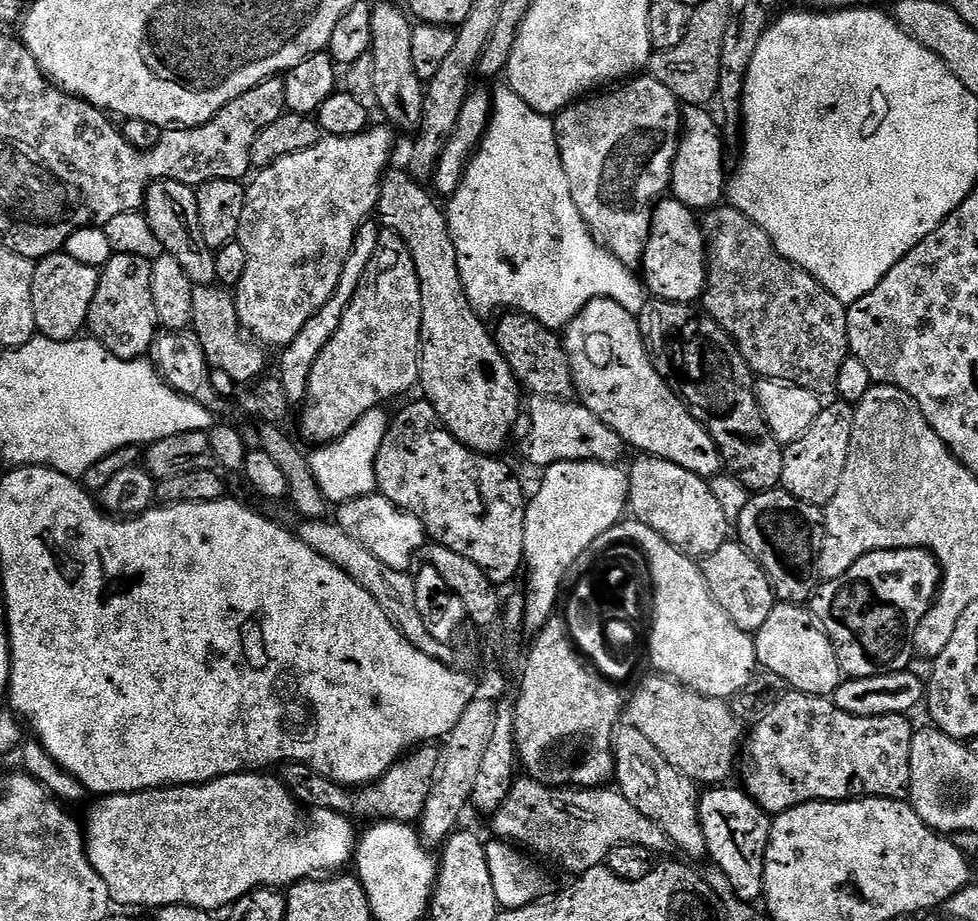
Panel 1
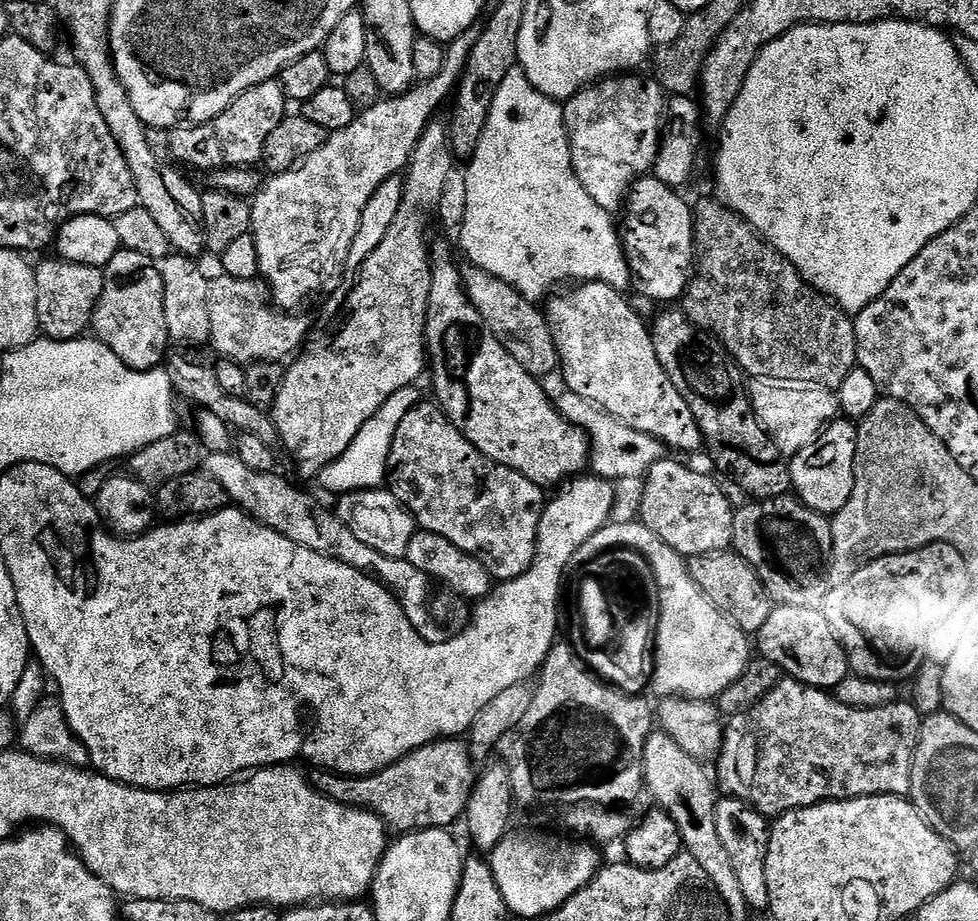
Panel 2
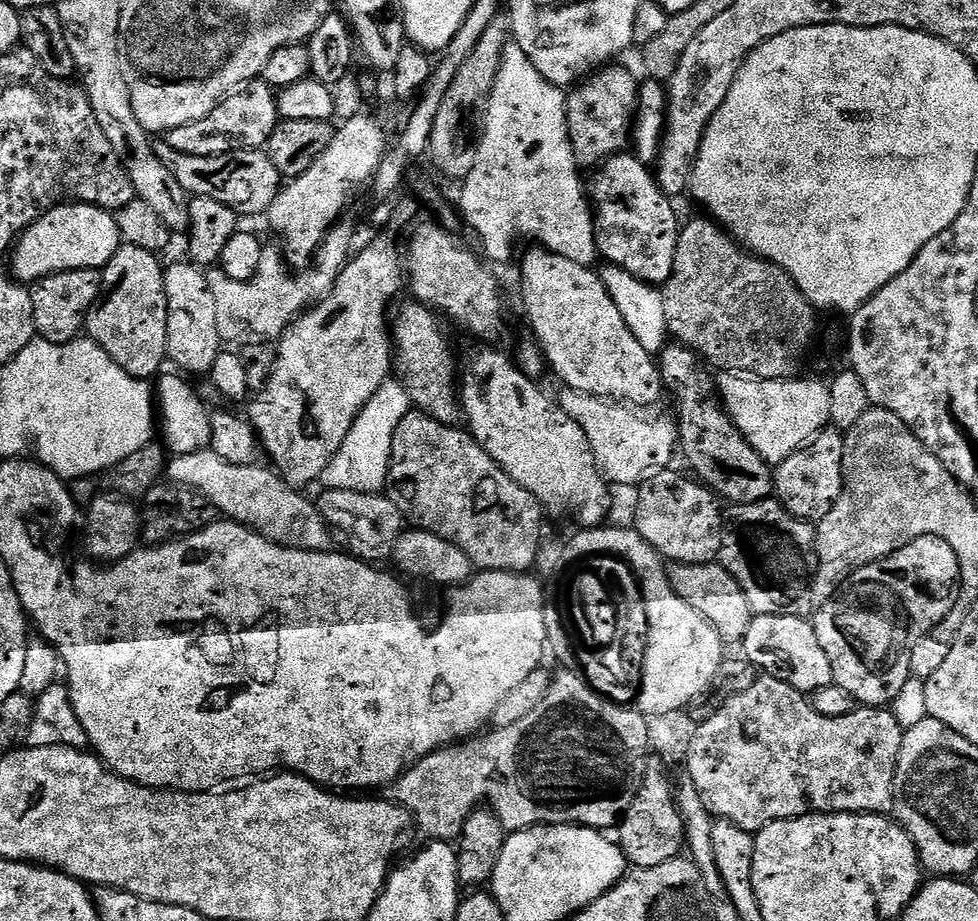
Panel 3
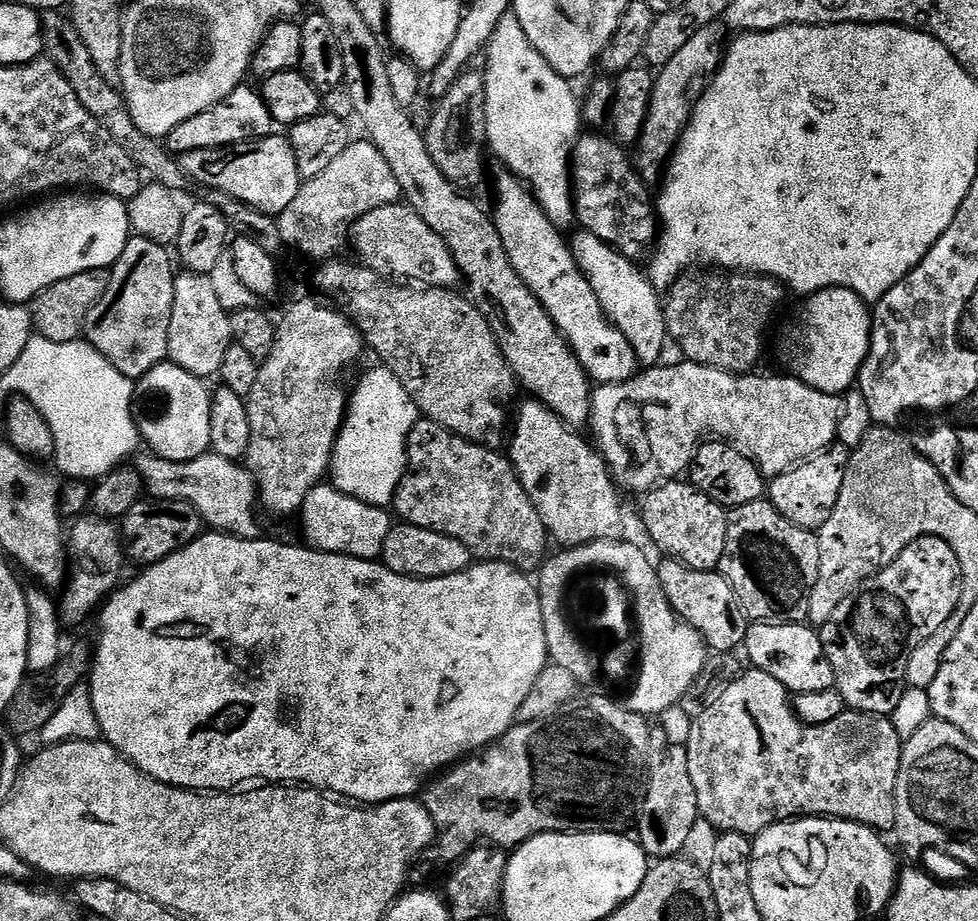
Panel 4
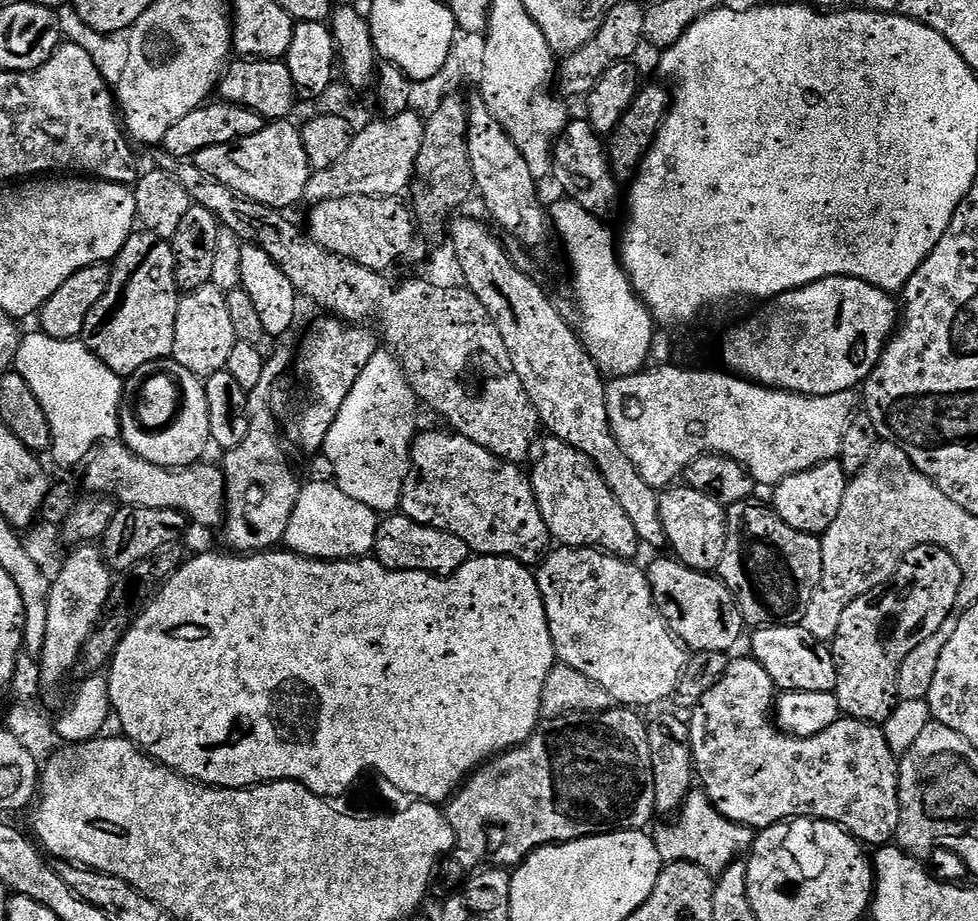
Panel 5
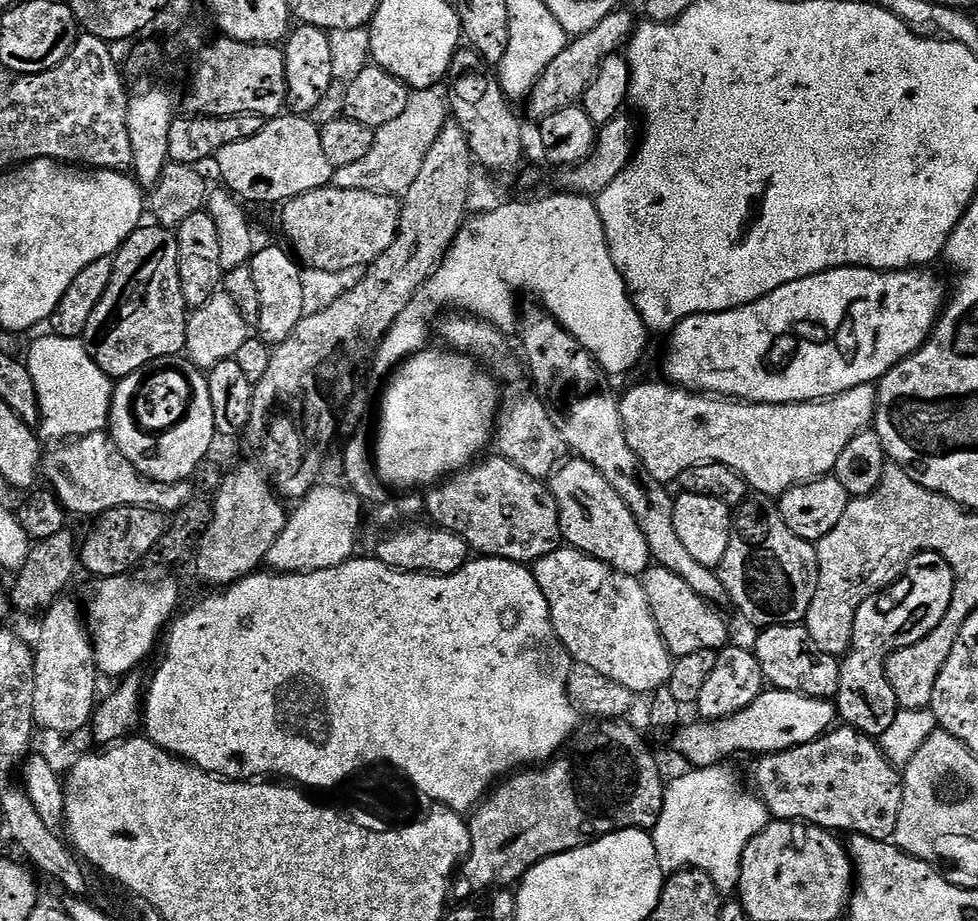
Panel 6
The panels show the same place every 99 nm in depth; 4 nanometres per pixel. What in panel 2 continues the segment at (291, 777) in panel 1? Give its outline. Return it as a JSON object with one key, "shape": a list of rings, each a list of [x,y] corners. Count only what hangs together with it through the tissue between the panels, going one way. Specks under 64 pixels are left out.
{"shape":[[[456,738],[435,740],[433,744],[427,744],[416,748],[402,757],[398,762],[386,766],[380,772],[373,772],[371,776],[341,776],[335,772],[323,770],[313,771],[310,783],[316,791],[328,797],[329,800],[346,805],[347,808],[360,808],[363,812],[372,812],[393,833],[409,832],[415,834],[426,832],[429,828],[451,829],[451,824],[461,819],[464,807],[472,793],[472,787],[476,785],[477,769],[472,769],[474,763],[469,749],[460,745],[461,741]]]}

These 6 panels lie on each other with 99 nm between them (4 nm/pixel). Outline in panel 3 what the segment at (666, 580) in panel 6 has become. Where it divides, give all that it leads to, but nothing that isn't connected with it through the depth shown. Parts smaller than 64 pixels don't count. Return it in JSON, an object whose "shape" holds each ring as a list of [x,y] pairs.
{"shape":[[[672,562],[667,565],[667,569],[670,586],[674,586],[678,598],[694,606],[694,610],[698,610],[698,614],[702,614],[702,618],[706,618],[706,622],[714,626],[721,640],[743,641],[754,613],[740,583],[720,563],[678,564]]]}

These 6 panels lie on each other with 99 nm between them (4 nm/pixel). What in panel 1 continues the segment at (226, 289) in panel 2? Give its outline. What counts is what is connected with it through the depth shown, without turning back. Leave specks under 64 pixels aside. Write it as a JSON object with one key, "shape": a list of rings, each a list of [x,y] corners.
{"shape":[[[196,286],[193,287],[192,293],[194,314],[191,327],[202,342],[202,350],[209,365],[230,374],[230,378],[234,378],[237,386],[251,385],[257,378],[263,377],[266,372],[265,349],[253,343],[242,331],[233,293],[220,286]]]}

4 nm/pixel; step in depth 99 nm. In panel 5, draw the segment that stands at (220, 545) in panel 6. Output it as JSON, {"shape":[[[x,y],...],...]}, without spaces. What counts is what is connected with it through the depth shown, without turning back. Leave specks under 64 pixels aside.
{"shape":[[[280,348],[265,359],[262,382],[248,393],[250,430],[246,434],[246,442],[227,449],[222,457],[224,480],[228,483],[228,507],[222,533],[229,544],[227,547],[236,554],[275,549],[284,539],[286,526],[290,526],[290,514],[294,514],[294,506],[300,497],[302,484],[296,481],[296,472],[284,453],[280,428],[272,413],[272,387],[291,364],[293,367],[294,352],[288,348]]]}

